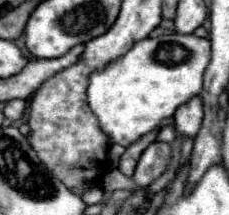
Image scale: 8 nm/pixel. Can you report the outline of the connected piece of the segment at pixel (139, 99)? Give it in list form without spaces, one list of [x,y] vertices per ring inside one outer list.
[[[161,35],[135,43],[123,57],[101,73],[89,75],[87,101],[97,115],[101,129],[113,143],[129,147],[141,135],[157,129],[163,119],[173,117],[181,103],[201,95],[201,77],[211,59],[209,39],[197,35]]]

